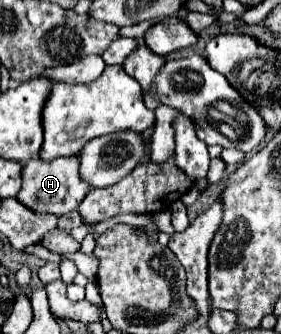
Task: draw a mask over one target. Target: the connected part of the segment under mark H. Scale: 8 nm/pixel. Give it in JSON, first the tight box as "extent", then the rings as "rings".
{"extent":[17,155,91,215],"rings":[[[77,155],[59,157],[53,161],[41,161],[37,157],[37,159],[31,159],[29,163],[25,163],[21,173],[23,173],[23,187],[17,195],[17,199],[23,201],[23,205],[31,207],[37,213],[65,215],[65,213],[77,209],[79,203],[83,201],[83,197],[91,189],[91,185],[87,181],[83,181],[79,175],[79,157]]]}

